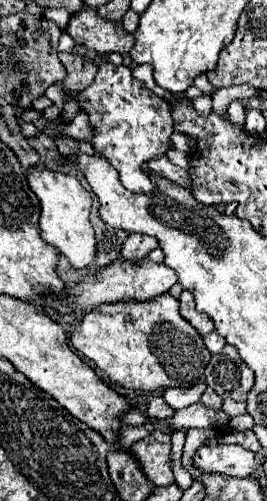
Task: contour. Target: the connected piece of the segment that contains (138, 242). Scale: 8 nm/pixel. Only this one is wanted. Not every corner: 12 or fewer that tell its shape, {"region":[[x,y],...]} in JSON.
{"region":[[130,234],[120,256],[134,262],[156,248],[152,236]]}

